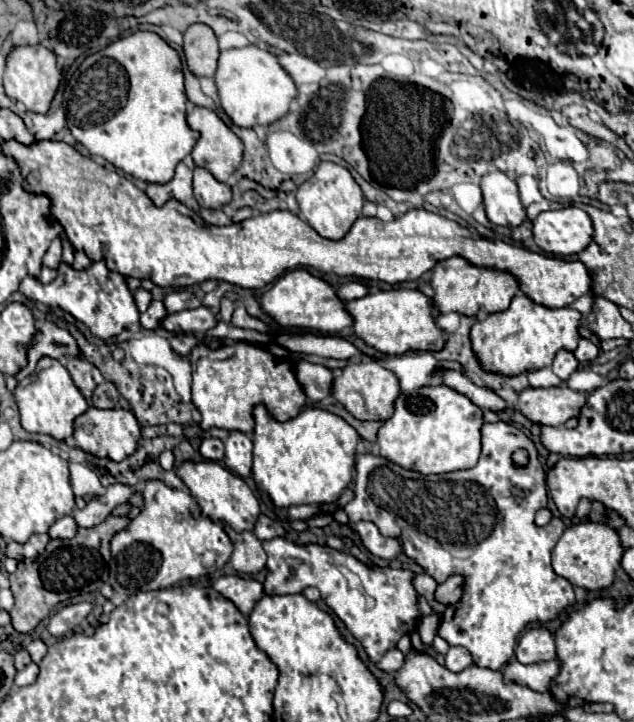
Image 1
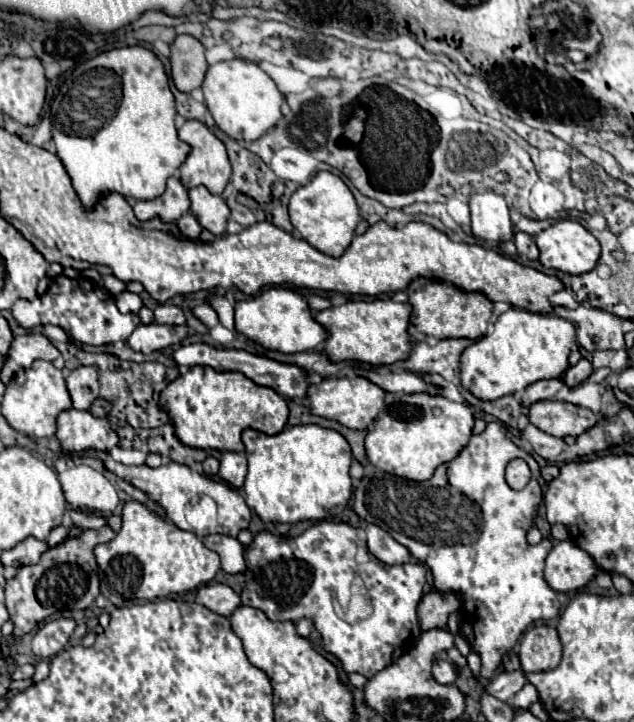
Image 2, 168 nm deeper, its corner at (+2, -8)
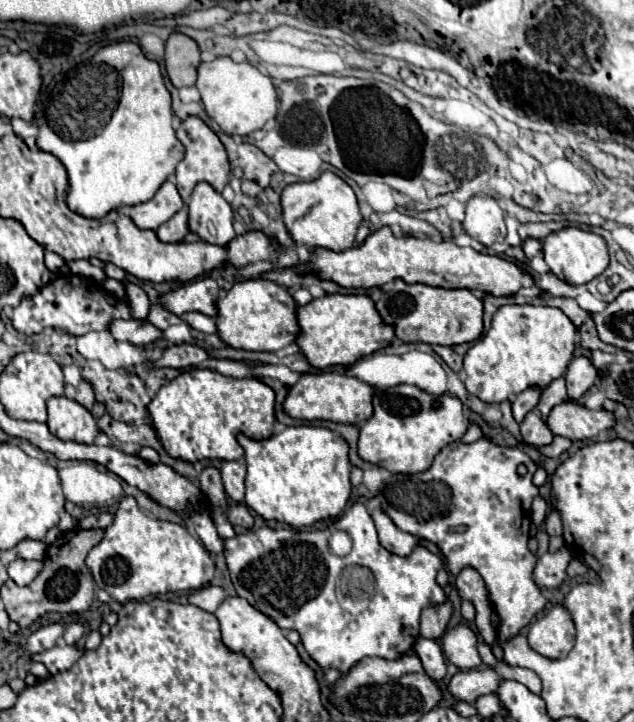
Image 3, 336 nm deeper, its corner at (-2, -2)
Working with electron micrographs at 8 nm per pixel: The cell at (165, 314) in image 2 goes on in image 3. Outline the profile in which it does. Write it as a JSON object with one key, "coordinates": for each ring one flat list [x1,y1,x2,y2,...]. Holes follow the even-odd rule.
{"coordinates":[[159,304,151,306,151,312,149,312,147,320,149,320,151,324,155,324,159,330,165,330,165,328,167,328,167,326,171,326,171,324,181,324,181,322,183,322,177,314,173,314,173,312,165,310,165,308,163,308,163,306,159,306]]}

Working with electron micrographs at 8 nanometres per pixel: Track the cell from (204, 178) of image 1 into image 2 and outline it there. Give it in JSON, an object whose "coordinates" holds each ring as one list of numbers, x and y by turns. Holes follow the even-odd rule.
{"coordinates":[[197,186,189,190,191,212,195,214,197,222,215,236,225,234,225,226,229,220,229,206,221,196,211,194,205,186]]}

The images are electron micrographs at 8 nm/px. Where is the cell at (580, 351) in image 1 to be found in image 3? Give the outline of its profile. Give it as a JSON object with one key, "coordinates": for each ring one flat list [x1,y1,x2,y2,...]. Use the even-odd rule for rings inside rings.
{"coordinates":[[579,356,573,358,567,372,565,372,565,380,567,380,567,392,571,400,577,400,581,394,585,394,593,384,597,384,597,368,591,364,589,358]]}

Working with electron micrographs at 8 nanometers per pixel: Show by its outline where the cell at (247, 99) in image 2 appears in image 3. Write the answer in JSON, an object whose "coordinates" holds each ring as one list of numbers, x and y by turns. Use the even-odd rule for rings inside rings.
{"coordinates":[[215,58,213,62,203,62,199,66,197,88,201,92,203,106,207,114,219,124,219,128,227,134,247,136,265,126,267,120,277,116,277,90,273,80,263,74,257,66,249,62,233,62,231,58]]}

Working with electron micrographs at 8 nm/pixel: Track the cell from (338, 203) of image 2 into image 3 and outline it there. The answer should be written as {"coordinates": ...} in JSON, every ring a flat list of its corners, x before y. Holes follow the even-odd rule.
{"coordinates":[[323,172,317,180,287,186,281,194,281,206,285,226,297,244,305,244,307,248,329,248,333,252,343,252,355,244,355,234,363,218,353,188,337,174]]}

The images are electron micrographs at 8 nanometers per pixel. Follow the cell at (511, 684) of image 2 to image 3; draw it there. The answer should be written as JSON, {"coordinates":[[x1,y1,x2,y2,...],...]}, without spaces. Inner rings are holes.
{"coordinates":[[473,668,457,672,449,682,449,692,463,702,473,702,479,696,495,694,501,682,501,674,497,674,493,668]]}

